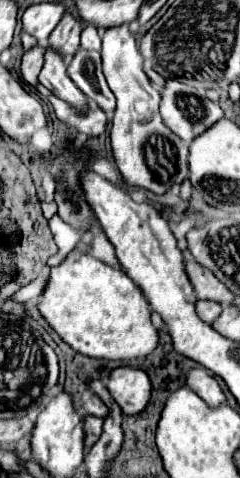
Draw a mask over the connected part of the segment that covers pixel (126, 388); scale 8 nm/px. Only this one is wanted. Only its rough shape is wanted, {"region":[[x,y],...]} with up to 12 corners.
{"region":[[114,368],[106,388],[128,416],[150,398],[148,374]]}

